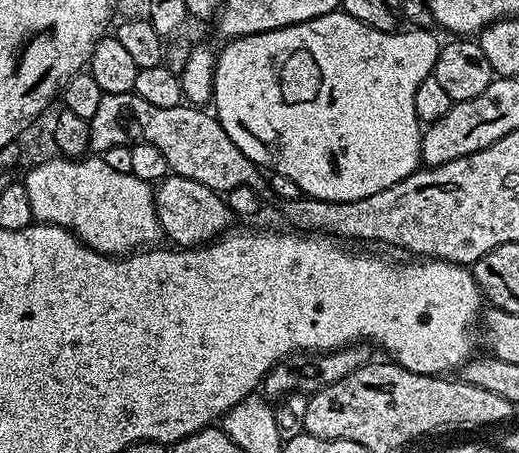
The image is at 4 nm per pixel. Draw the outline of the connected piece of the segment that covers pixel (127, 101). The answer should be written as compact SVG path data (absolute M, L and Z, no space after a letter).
M134 90L121 94L104 92L89 122L89 142L90 151L95 154L102 154L113 146L157 146L157 150L165 154L167 167L174 175L193 178L193 182L201 182L201 186L209 186L209 190L220 194L233 190L233 186L249 186L259 190L265 184L264 177L259 177L259 165L237 150L233 138L225 134L218 119L210 111L186 103L172 108L153 106Z

